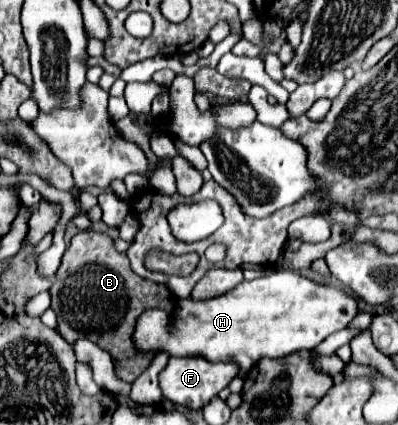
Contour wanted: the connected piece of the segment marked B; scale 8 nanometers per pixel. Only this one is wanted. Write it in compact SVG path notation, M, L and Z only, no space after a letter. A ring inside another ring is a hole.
M83 230L73 236L53 278L49 294L51 308L57 312L55 330L65 338L65 342L75 344L83 336L89 338L111 354L117 378L125 382L133 382L151 364L153 358L153 354L139 354L131 342L135 320L147 308L173 310L175 306L175 296L171 296L167 288L137 276L129 266L127 254L119 254L107 234L93 230Z

